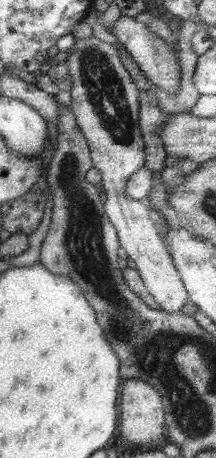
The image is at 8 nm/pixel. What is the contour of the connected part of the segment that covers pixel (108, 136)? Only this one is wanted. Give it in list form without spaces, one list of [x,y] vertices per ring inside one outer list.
[[[91,36],[77,39],[65,59],[66,70],[71,77],[69,89],[70,111],[82,131],[90,150],[92,166],[100,173],[105,215],[117,231],[118,243],[127,257],[134,261],[135,270],[142,278],[146,290],[159,303],[159,310],[167,313],[182,311],[188,301],[186,288],[178,270],[174,267],[158,229],[149,220],[145,199],[127,197],[126,183],[131,174],[141,169],[146,161],[142,134],[139,131],[138,88],[120,63],[117,50],[110,43]]]

